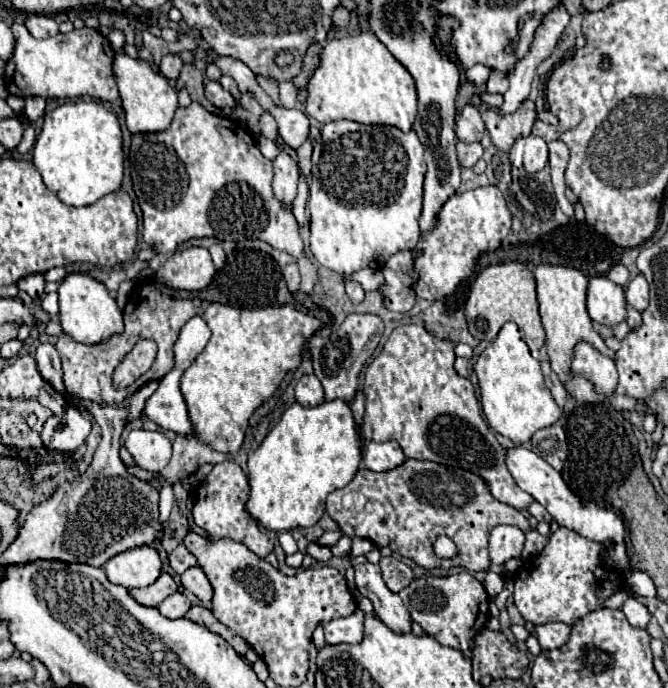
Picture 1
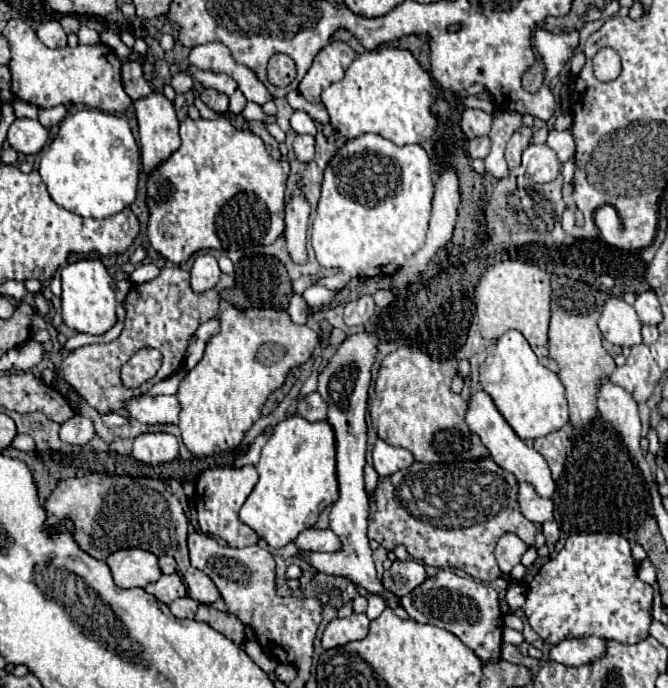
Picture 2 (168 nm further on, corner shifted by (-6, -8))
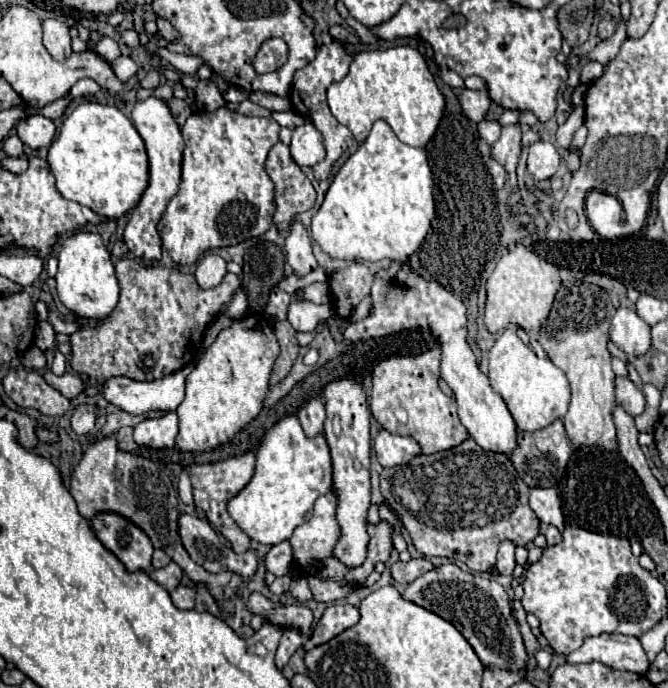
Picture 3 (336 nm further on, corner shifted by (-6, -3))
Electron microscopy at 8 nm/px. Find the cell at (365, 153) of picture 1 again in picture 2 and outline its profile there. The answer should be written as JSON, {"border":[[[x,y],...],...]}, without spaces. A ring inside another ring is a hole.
{"border":[[[362,135],[346,141],[324,173],[322,197],[312,221],[310,241],[318,263],[324,269],[340,269],[350,277],[394,275],[426,239],[434,197],[430,157],[420,145],[398,147],[382,135]]]}

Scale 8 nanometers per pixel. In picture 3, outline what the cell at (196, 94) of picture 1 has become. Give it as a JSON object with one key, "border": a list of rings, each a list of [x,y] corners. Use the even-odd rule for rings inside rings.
{"border":[[[172,98],[172,100],[168,102],[168,106],[170,106],[170,110],[172,110],[172,114],[174,114],[176,122],[178,122],[178,126],[182,126],[182,124],[186,122],[186,118],[192,114],[192,112],[190,112],[190,106],[188,106],[184,100]]]}

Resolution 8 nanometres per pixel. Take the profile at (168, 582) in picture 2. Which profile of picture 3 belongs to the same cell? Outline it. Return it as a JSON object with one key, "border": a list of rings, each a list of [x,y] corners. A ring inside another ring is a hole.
{"border":[[[170,562],[166,568],[160,568],[160,570],[154,570],[152,572],[152,578],[154,582],[158,582],[160,586],[164,586],[168,592],[172,592],[180,580],[182,580],[182,568],[174,562]]]}

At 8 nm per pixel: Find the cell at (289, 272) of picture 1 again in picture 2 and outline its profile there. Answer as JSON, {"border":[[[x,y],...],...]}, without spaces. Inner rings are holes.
{"border":[[[294,295],[294,297],[290,299],[290,305],[286,307],[286,313],[290,315],[290,319],[292,319],[294,323],[306,325],[306,321],[308,321],[308,305],[306,305],[304,297],[302,297],[302,295]]]}

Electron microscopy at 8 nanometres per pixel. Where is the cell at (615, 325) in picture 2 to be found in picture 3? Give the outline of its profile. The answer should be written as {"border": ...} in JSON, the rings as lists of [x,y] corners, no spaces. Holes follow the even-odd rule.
{"border":[[[620,306],[610,320],[610,340],[628,356],[644,356],[650,350],[650,326],[636,310]]]}

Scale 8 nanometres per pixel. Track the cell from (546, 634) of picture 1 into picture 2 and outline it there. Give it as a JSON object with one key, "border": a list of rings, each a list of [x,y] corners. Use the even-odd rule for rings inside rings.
{"border":[[[584,637],[584,639],[566,639],[552,647],[550,659],[568,667],[580,667],[594,663],[606,651],[606,639],[602,637]]]}

